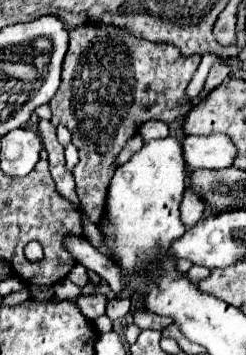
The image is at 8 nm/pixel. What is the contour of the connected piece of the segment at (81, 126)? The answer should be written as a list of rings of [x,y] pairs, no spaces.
[[[85,23],[81,27],[71,29],[69,33],[69,51],[63,63],[61,87],[57,95],[49,101],[53,117],[51,123],[65,125],[73,133],[73,145],[79,149],[79,163],[73,169],[73,177],[77,183],[77,195],[81,199],[81,209],[87,217],[97,225],[103,217],[103,205],[109,181],[115,173],[115,161],[125,147],[125,143],[137,135],[139,125],[149,119],[159,119],[163,123],[173,123],[177,117],[187,115],[193,107],[191,99],[187,99],[187,85],[193,79],[201,63],[199,55],[185,57],[177,51],[177,47],[169,43],[153,43],[147,39],[137,39],[129,35],[123,27],[103,25],[103,23]]]

